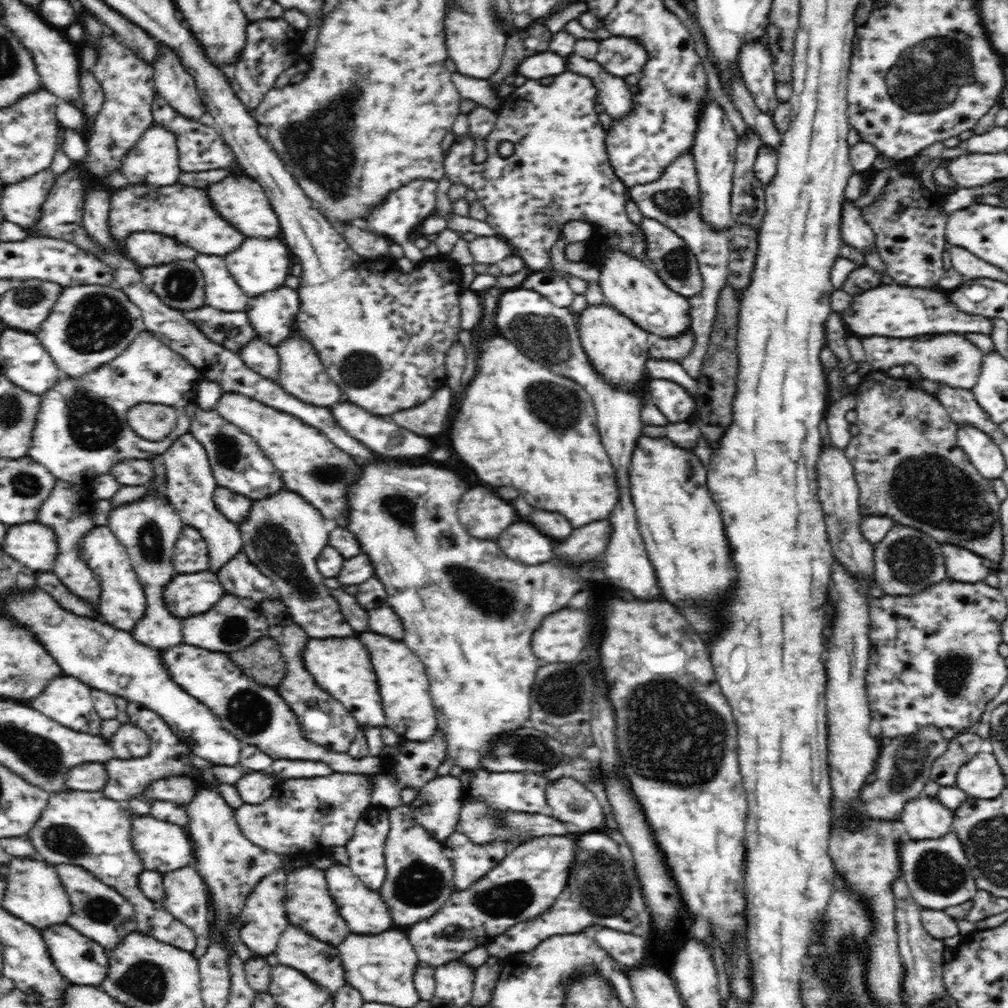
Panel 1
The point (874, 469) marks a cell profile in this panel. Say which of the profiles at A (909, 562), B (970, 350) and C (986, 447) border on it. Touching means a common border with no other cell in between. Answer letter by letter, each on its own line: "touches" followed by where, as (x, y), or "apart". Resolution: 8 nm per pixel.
A: touches (919, 531)
B: touches (879, 370)
C: touches (968, 457)

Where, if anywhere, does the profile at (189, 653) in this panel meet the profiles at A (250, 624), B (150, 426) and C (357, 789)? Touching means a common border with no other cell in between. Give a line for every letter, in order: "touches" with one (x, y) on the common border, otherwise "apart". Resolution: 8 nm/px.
A: touches (205, 648)
B: apart
C: touches (352, 773)

